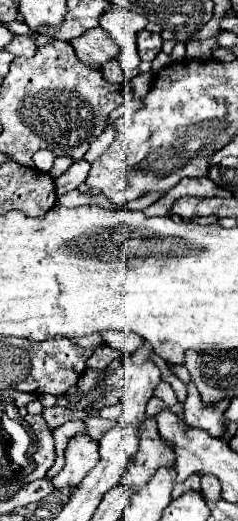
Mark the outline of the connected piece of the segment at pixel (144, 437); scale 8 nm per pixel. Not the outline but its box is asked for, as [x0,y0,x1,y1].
[121,417,175,485]

